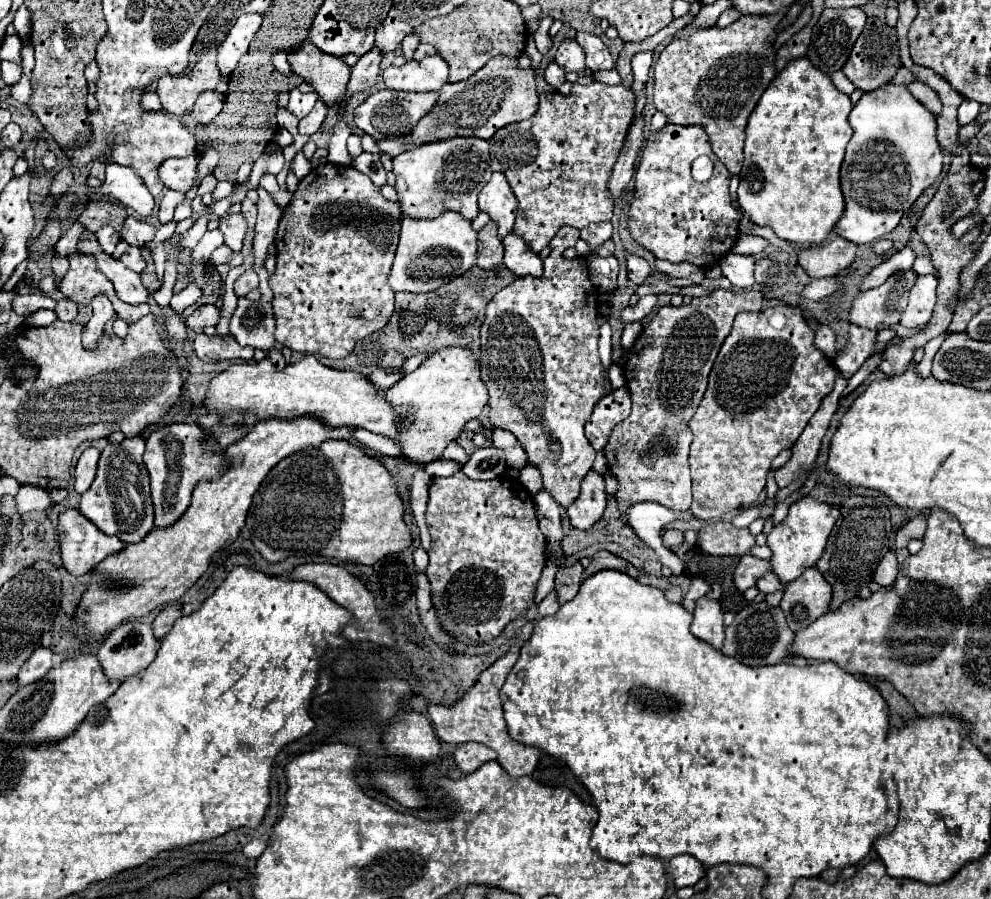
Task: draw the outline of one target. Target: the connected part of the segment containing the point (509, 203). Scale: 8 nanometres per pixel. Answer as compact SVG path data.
M493 172L487 186L481 190L479 210L489 214L491 220L497 224L499 238L507 236L513 230L513 222L517 214L517 200L511 192L507 178L501 172Z

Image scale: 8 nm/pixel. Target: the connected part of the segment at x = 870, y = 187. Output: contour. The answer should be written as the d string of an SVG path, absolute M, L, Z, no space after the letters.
M889 82L881 88L865 92L853 106L849 124L853 128L853 138L841 166L841 190L847 208L843 220L839 220L835 226L835 232L849 242L867 244L889 234L899 224L901 216L913 206L919 194L939 178L943 168L943 152L935 140L935 114L927 112L927 108L923 108L923 104L919 104L919 100L915 100L905 86L895 86Z

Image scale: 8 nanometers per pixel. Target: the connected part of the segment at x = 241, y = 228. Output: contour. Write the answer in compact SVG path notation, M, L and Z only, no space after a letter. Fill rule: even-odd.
M231 214L231 216L225 216L221 222L219 222L219 230L225 238L225 244L239 252L241 246L243 246L243 236L245 236L245 230L247 230L247 220L243 214Z

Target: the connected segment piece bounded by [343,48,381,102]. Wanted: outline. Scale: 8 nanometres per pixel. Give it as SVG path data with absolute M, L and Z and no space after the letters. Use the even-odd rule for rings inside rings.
M377 48L369 50L367 54L363 54L357 60L357 64L351 68L351 80L347 84L347 92L345 92L343 102L349 102L357 92L367 92L375 86L379 62L381 62L381 52Z

